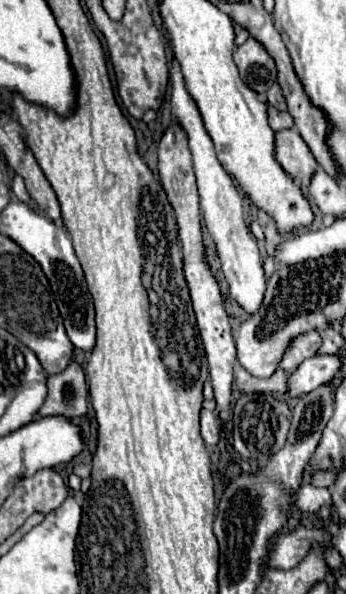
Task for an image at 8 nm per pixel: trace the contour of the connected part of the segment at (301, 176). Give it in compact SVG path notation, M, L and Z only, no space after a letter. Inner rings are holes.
M296 128L278 130L274 138L274 158L290 178L306 186L318 168L318 162L314 160L310 148Z

